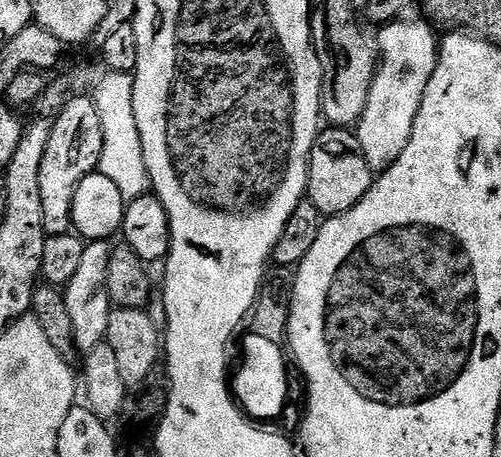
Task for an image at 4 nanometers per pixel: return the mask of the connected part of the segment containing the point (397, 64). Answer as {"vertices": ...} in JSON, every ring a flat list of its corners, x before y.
{"vertices":[[400,17,378,30,377,74,373,76,371,91,367,95,367,107,355,126,355,132,361,138,363,155,375,171,392,167,399,155,403,155,403,147,407,147,413,137,415,115,419,115,429,76,433,74,437,62,439,39,434,32,432,24,421,17]]}

